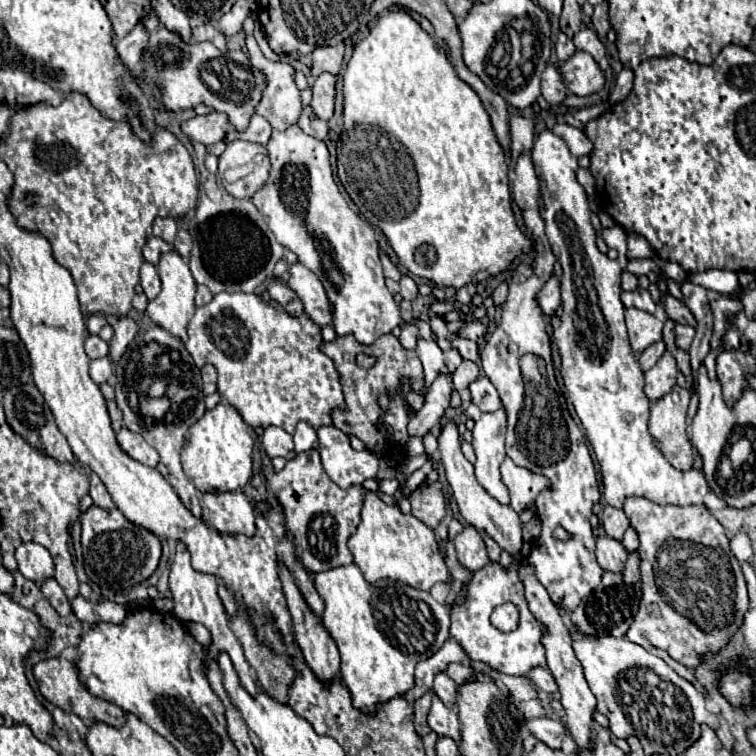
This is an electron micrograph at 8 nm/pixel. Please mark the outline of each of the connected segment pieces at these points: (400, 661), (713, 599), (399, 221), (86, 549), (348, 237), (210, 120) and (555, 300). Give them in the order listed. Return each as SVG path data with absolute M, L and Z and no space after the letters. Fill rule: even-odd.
M356 565L322 571L314 577L314 585L326 601L322 621L340 651L340 677L352 695L354 707L364 715L376 715L378 705L388 703L394 697L404 697L414 687L414 667L432 657L450 637L450 609L440 605L428 591L418 591L388 579L368 583Z
M628 499L628 503L624 503L624 513L640 539L638 555L642 581L640 607L626 633L626 639L642 645L644 649L664 649L678 663L686 665L688 669L696 669L704 655L718 655L734 639L748 609L746 581L736 557L730 551L724 527L704 505L660 507L656 503L648 503L648 499Z
M402 9L390 11L376 27L370 31L366 39L362 39L352 59L346 65L344 71L344 133L348 137L346 145L338 145L338 177L348 191L350 199L358 205L358 209L366 215L370 223L376 223L384 235L388 237L392 249L396 251L398 259L406 265L406 269L418 277L426 277L434 281L438 287L454 287L460 289L468 283L480 283L482 279L494 277L498 273L504 273L510 269L516 257L530 253L532 243L530 239L520 231L514 211L512 211L512 197L510 197L510 185L508 185L508 165L504 161L504 151L500 143L496 141L496 135L490 125L490 117L480 103L480 97L456 75L454 67L450 65L446 51Z
M92 505L82 513L82 553L84 553L84 569L86 575L102 589L102 591L128 591L134 585L146 581L158 567L162 547L158 537L124 519L118 509L102 509Z
M298 125L286 131L272 131L266 145L272 161L268 183L254 195L254 205L264 215L270 231L276 235L278 243L288 247L298 255L298 261L318 275L328 299L334 303L334 325L340 325L340 335L354 335L360 345L372 345L382 333L392 331L392 327L402 325L400 305L396 305L392 293L384 285L382 265L378 257L378 241L374 229L346 203L340 187L334 181L330 167L330 153L324 141L306 135Z
M212 111L208 115L194 117L194 119L188 119L186 123L182 123L182 131L190 139L194 139L198 143L204 143L208 147L208 145L214 145L214 143L222 141L226 137L226 133L232 131L232 125L228 121L228 115Z
M552 275L552 279L548 279L548 283L544 285L544 289L538 295L540 307L546 315L554 315L556 309L560 307L560 277Z

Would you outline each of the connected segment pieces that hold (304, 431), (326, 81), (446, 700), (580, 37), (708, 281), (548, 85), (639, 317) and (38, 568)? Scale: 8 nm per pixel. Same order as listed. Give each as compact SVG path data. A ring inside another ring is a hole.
M298 423L296 425L296 433L294 433L294 451L296 453L304 453L310 449L316 449L316 431L312 427L308 427L308 423Z
M322 73L316 77L314 85L312 85L312 109L320 119L330 119L334 115L334 83L336 77L330 73Z
M440 673L434 679L434 693L440 697L440 701L446 707L454 707L456 705L456 697L458 697L458 685L446 673Z
M582 27L582 29L574 35L574 45L576 45L580 51L590 53L596 61L600 61L600 59L606 55L606 47L604 47L604 43L600 41L598 33L596 33L592 27Z
M712 269L712 271L690 275L690 281L704 289L716 291L720 295L728 295L738 287L738 273L730 269Z
M548 63L542 73L542 97L550 105L560 105L566 95L568 95L568 89L564 87L564 81L562 81L558 69Z
M634 307L626 309L625 322L628 325L630 345L636 353L642 353L652 343L658 343L662 339L662 321L658 321L650 313Z
M22 543L16 549L18 571L36 583L42 583L54 575L54 561L50 553L38 543Z

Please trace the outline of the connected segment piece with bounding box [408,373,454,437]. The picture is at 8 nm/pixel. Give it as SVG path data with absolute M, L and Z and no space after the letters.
M440 373L434 383L428 387L422 409L410 417L408 421L408 435L424 437L444 415L450 407L450 393L452 393L452 375Z

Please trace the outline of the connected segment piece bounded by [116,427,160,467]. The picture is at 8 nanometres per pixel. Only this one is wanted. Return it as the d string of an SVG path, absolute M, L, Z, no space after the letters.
M122 427L118 433L116 433L116 439L120 443L120 447L130 455L134 457L136 461L144 463L144 465L150 465L150 467L156 467L158 465L158 451L146 443L146 439L140 435L140 433L134 433L126 427Z

